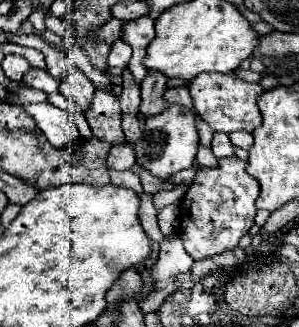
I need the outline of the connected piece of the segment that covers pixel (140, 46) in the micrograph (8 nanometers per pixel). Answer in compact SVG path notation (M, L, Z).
M139 17L135 21L125 23L125 27L123 27L121 39L125 43L129 43L133 49L133 57L129 61L129 71L135 79L135 83L141 83L148 73L145 67L137 67L137 65L143 65L147 45L153 41L153 37L155 37L155 27L153 27L151 17Z

